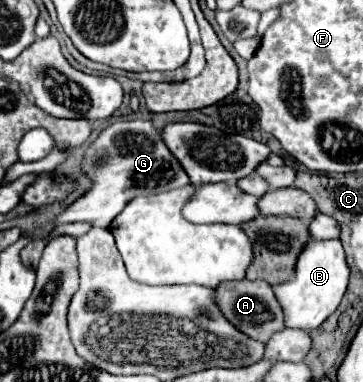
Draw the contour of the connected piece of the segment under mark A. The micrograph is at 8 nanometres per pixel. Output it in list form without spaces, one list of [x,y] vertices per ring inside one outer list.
[[[225,281],[225,285],[217,287],[217,305],[221,305],[225,317],[243,333],[249,337],[267,343],[269,337],[281,329],[285,329],[283,323],[283,311],[279,301],[273,295],[273,287],[265,281]]]

